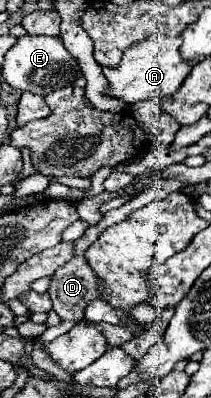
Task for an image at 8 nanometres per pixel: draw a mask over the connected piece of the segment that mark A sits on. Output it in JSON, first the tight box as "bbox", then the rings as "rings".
{"bbox":[103,35,193,105],"rings":[[[153,35],[153,37],[147,37],[145,41],[139,41],[137,45],[131,45],[123,53],[117,69],[103,69],[111,85],[109,95],[129,105],[143,99],[161,99],[161,97],[173,95],[181,87],[189,71],[193,69],[193,65],[189,65],[189,61],[181,57],[179,47],[181,47],[181,35],[179,37]]]}

